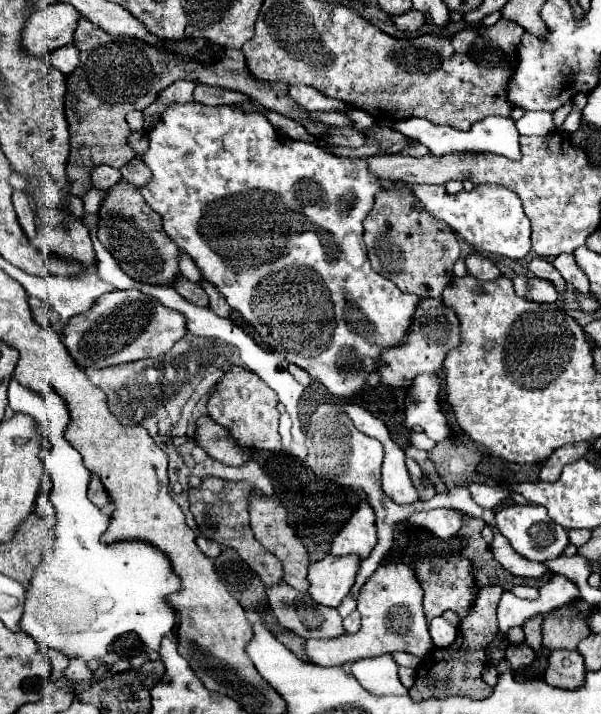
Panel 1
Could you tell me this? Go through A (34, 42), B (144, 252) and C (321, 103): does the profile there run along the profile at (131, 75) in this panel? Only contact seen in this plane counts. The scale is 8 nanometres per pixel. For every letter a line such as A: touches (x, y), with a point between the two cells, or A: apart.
A: touches (76, 29)
B: touches (100, 203)
C: touches (296, 102)

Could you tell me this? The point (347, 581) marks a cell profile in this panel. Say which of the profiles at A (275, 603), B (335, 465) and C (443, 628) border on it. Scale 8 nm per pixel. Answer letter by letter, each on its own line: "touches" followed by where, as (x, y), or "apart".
A: touches (318, 603)
B: touches (357, 576)
C: apart

